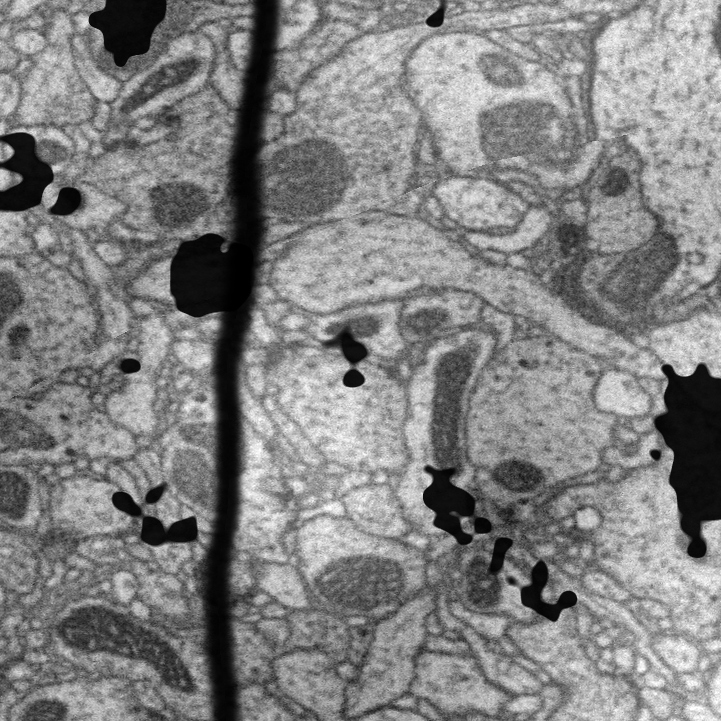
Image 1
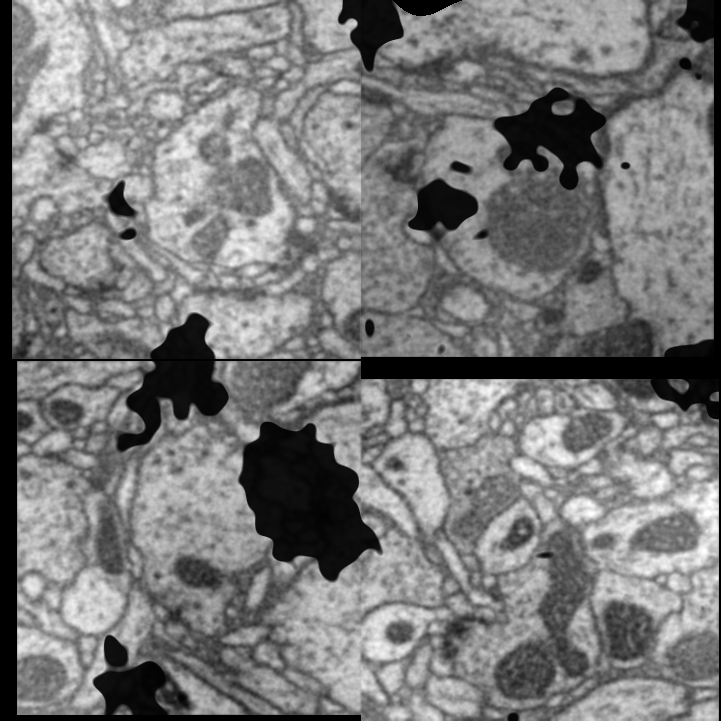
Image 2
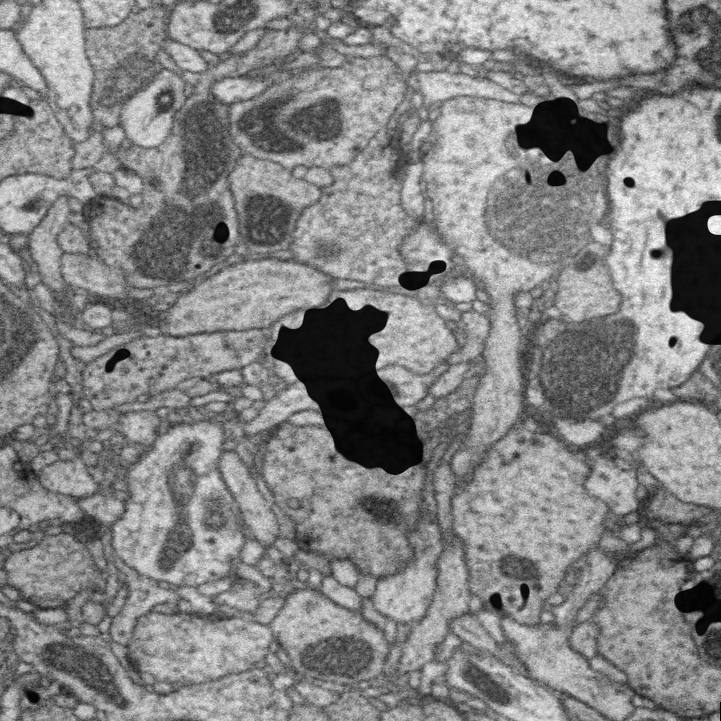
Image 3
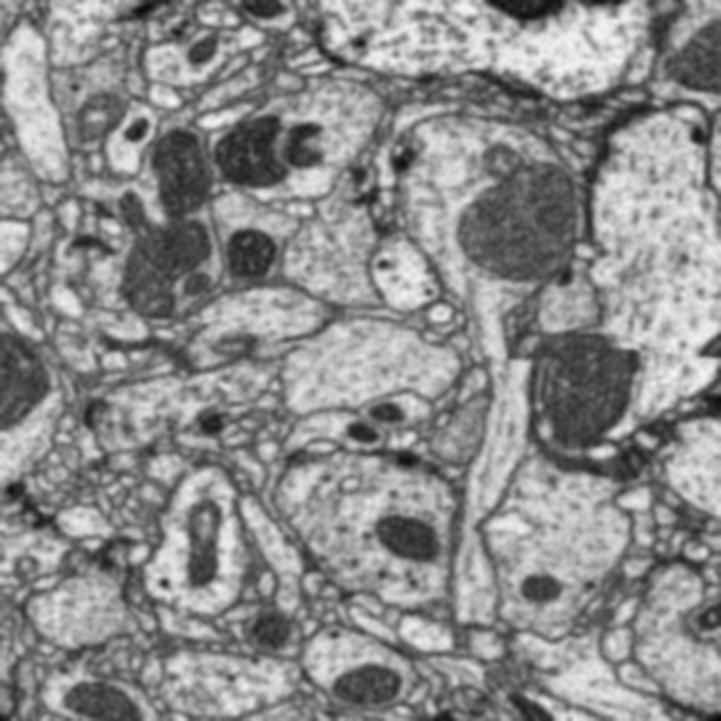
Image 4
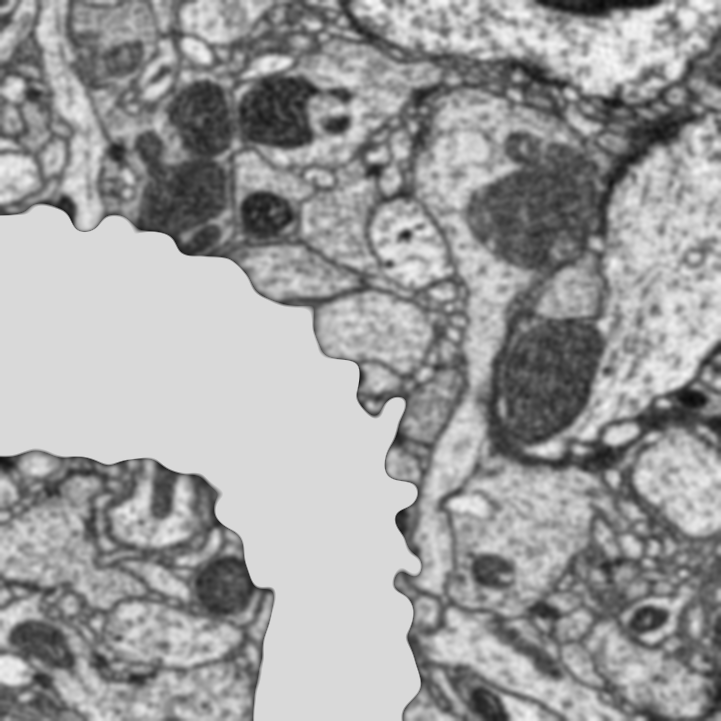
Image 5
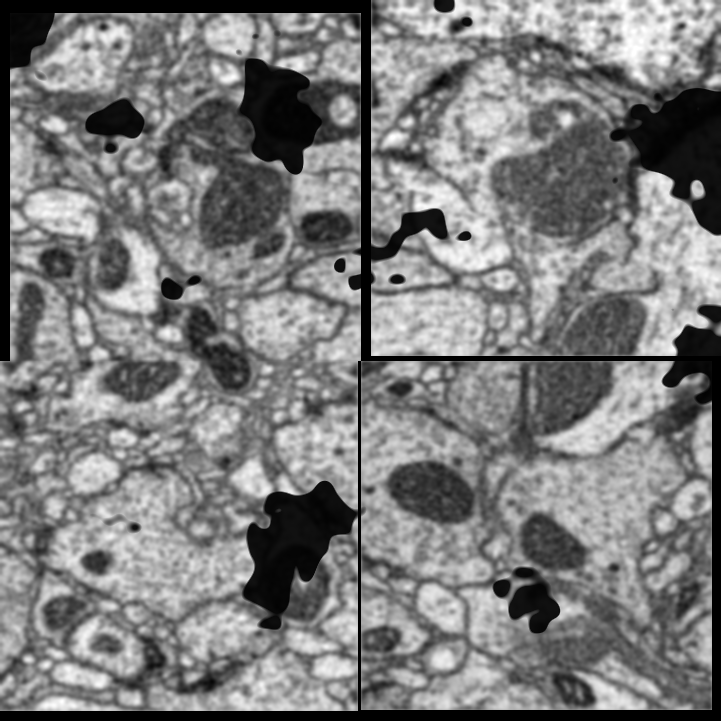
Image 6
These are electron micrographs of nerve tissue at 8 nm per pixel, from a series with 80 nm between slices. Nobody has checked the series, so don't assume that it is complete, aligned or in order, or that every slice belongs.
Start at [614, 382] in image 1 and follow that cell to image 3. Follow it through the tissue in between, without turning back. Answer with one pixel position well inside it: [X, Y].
[618, 487]

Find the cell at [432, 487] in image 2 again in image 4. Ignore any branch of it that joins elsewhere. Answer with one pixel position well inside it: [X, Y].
[24, 59]

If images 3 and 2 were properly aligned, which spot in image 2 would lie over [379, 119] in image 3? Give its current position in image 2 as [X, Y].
[375, 145]

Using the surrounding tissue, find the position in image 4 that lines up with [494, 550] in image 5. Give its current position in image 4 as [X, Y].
[540, 569]

